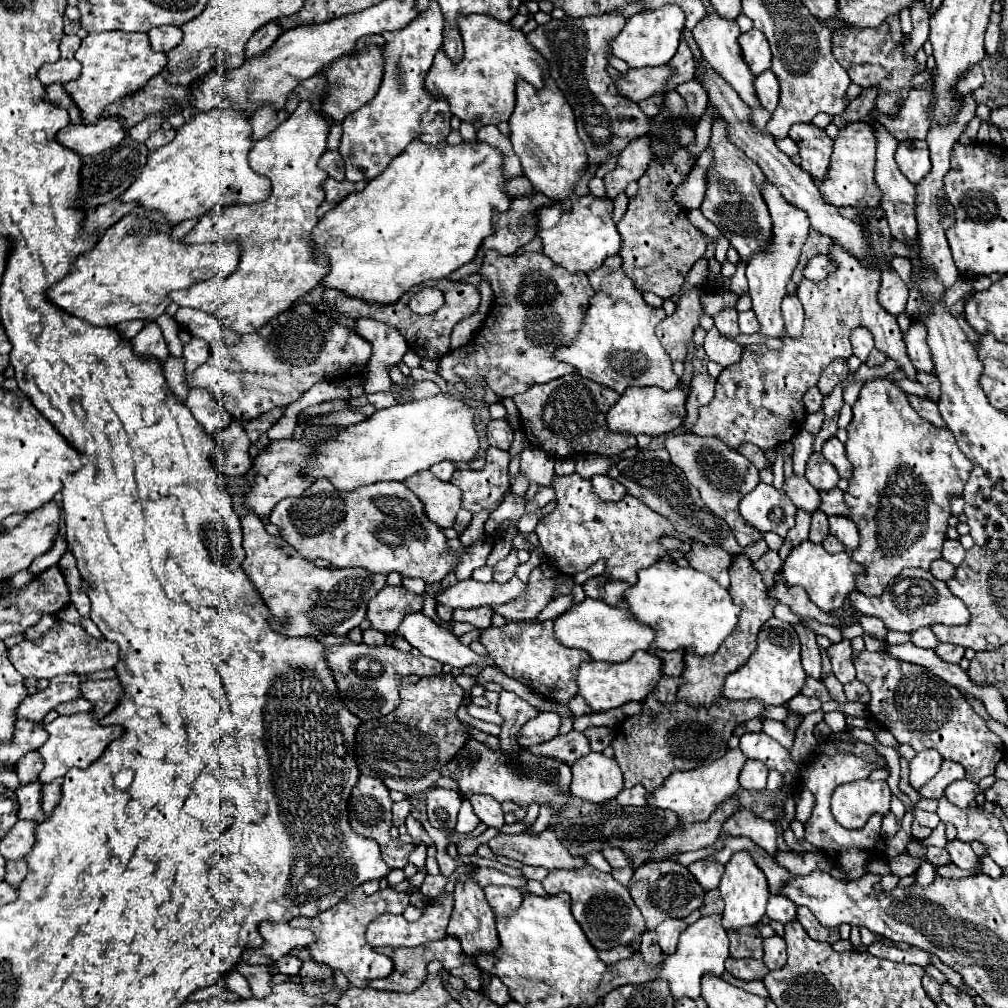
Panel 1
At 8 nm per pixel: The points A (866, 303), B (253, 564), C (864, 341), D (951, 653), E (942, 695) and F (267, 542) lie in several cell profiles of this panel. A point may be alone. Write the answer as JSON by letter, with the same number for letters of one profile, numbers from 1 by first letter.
{"A":1,"B":2,"C":3,"D":4,"E":5,"F":2}

